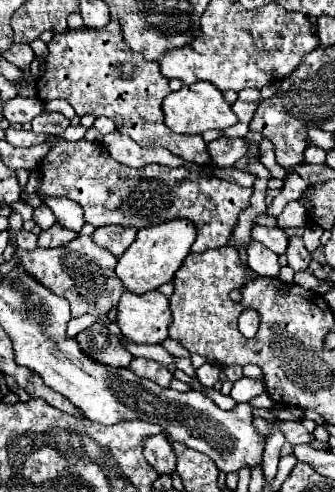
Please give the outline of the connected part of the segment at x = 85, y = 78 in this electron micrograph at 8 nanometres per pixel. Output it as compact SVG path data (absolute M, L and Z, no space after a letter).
M110 19L110 25L102 29L66 29L64 33L54 33L48 43L48 57L44 59L44 77L36 81L38 97L42 101L64 99L76 113L110 117L116 129L132 137L142 147L166 147L170 153L182 157L184 161L206 165L210 155L206 153L206 143L200 135L178 135L164 125L162 99L170 93L168 79L160 75L158 63L142 61L138 53L130 53L118 21Z

